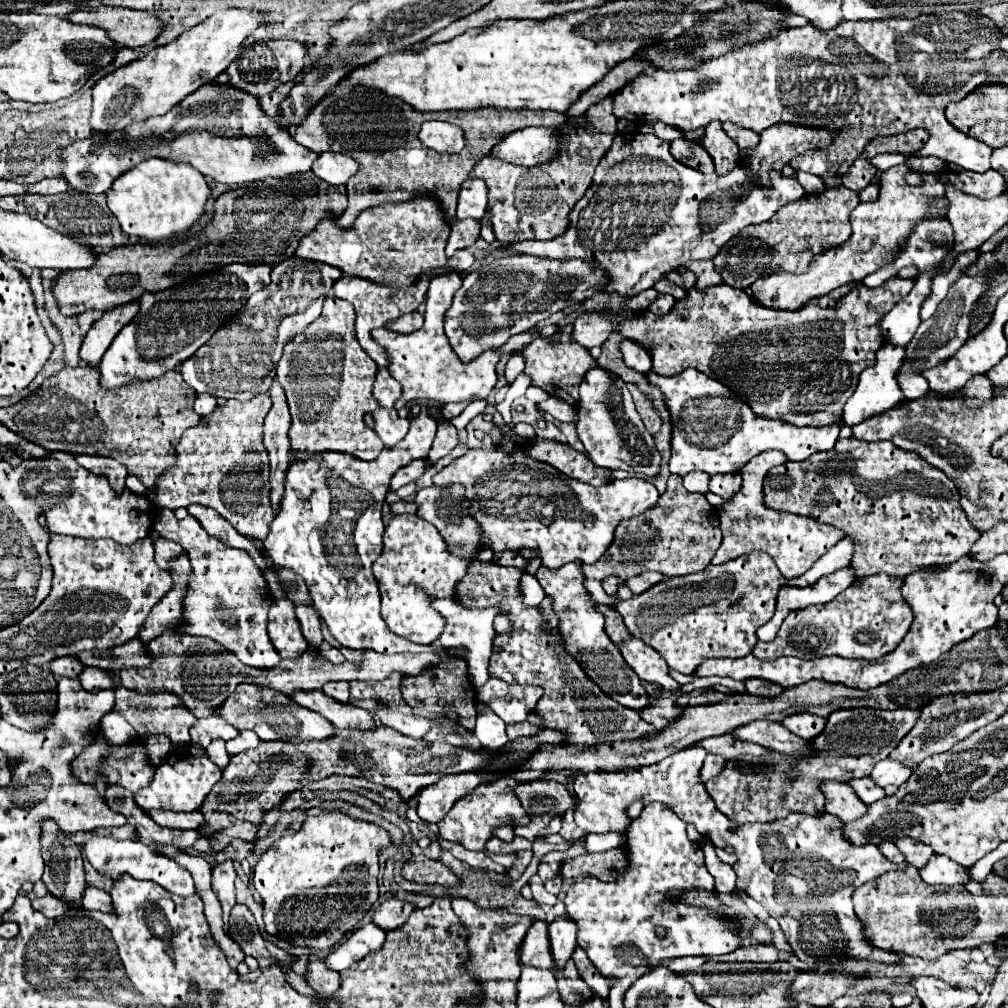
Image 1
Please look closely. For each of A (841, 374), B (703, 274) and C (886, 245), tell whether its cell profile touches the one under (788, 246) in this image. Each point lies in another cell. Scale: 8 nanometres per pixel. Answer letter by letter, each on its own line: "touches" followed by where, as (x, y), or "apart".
A: touches (734, 288)
B: touches (717, 271)
C: touches (824, 250)

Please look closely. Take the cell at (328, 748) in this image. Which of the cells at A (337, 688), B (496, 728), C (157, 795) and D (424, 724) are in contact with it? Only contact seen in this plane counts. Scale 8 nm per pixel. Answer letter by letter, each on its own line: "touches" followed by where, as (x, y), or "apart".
A: apart
B: touches (492, 747)
C: touches (211, 790)
D: touches (400, 732)

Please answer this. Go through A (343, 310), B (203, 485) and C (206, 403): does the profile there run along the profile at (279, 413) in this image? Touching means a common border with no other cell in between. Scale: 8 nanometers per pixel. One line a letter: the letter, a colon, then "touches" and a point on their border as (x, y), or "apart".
A: touches (289, 411)
B: touches (269, 479)
C: apart

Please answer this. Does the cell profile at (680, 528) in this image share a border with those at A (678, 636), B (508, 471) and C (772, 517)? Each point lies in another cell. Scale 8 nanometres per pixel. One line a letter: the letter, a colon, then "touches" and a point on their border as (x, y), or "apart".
A: touches (688, 573)
B: touches (616, 528)
C: touches (721, 534)

